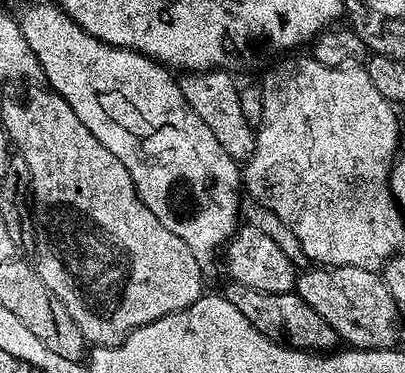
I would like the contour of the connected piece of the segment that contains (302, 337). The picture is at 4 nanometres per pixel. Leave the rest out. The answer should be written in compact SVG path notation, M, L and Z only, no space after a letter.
M231 281L225 284L222 288L224 299L230 301L230 305L234 305L234 309L238 309L238 313L242 313L242 317L246 317L246 321L258 329L258 333L274 340L281 339L287 346L297 347L299 351L328 353L337 346L334 329L330 329L330 325L326 325L326 321L322 321L322 317L318 317L318 313L314 313L314 309L310 309L300 295L292 291L262 293L258 289L250 289L250 285Z

